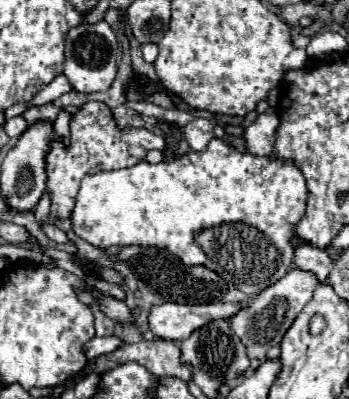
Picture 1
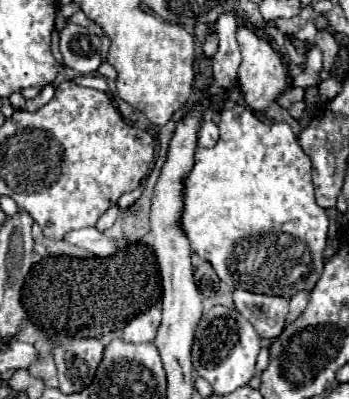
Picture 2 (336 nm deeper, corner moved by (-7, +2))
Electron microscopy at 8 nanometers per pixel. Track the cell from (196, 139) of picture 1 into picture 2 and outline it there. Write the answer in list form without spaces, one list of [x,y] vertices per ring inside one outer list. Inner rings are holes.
[[[205,120],[201,130],[199,130],[199,146],[205,146],[205,148],[211,148],[215,146],[215,142],[219,140],[219,128],[215,122],[211,120]]]

